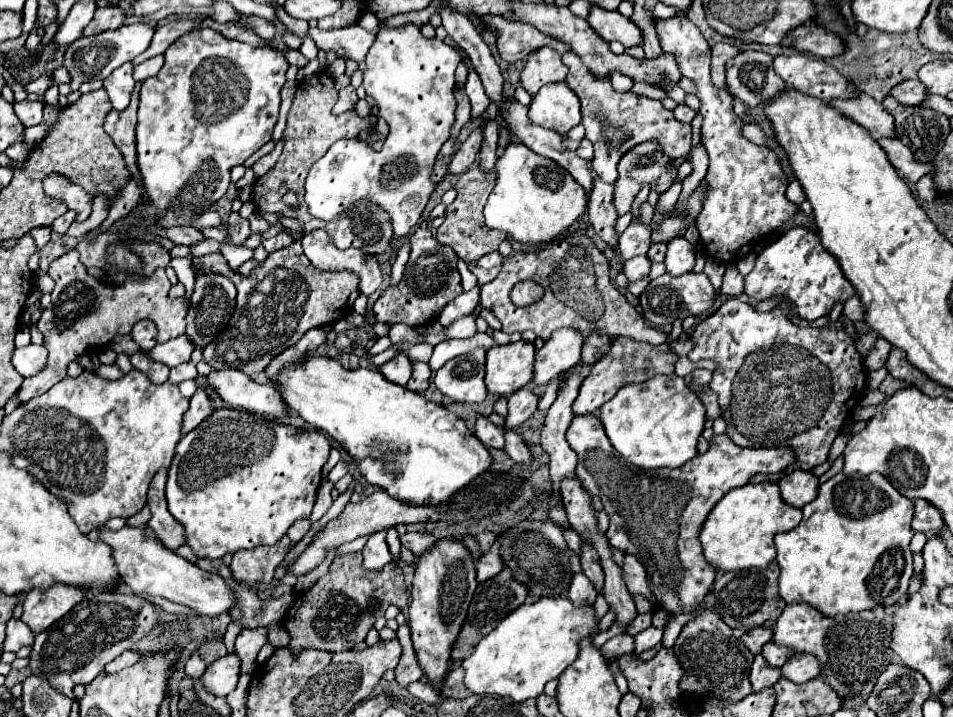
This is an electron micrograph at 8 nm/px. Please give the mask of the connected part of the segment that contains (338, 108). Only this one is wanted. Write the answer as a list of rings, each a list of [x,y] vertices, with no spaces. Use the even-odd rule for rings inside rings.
[[[349,85],[349,87],[345,87],[345,89],[339,91],[339,101],[337,101],[335,107],[331,109],[331,113],[333,113],[333,115],[341,115],[341,113],[345,113],[345,111],[353,111],[355,105],[357,105],[357,101],[359,101],[359,99],[357,99],[355,87]]]

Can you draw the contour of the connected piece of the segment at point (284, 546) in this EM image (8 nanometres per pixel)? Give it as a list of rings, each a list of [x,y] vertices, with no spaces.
[[[285,535],[285,539],[281,539],[277,545],[237,551],[233,555],[233,563],[229,565],[231,575],[235,581],[243,581],[247,587],[255,587],[257,583],[269,583],[289,549],[291,541]]]

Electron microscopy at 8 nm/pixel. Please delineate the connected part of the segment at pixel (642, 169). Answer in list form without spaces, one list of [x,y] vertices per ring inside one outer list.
[[[641,143],[639,147],[633,147],[623,159],[619,161],[619,179],[615,183],[615,207],[619,215],[625,215],[631,211],[631,203],[641,189],[641,185],[653,181],[657,183],[657,191],[667,191],[675,177],[677,169],[667,169],[669,157],[661,153],[657,143]]]

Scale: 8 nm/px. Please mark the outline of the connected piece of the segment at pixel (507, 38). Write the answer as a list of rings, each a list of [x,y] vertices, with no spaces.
[[[487,15],[483,17],[487,23],[491,23],[499,37],[497,37],[497,47],[499,47],[499,55],[503,61],[519,61],[525,59],[529,53],[537,51],[539,47],[553,47],[557,53],[567,53],[571,51],[569,45],[565,45],[563,41],[557,41],[549,35],[543,35],[541,31],[537,31],[535,27],[529,27],[527,23],[519,23],[519,21],[509,21],[505,17],[497,17],[497,15]]]

